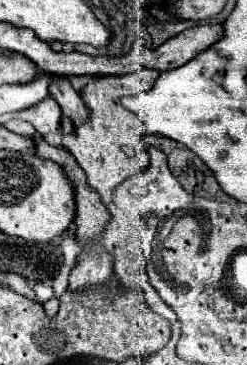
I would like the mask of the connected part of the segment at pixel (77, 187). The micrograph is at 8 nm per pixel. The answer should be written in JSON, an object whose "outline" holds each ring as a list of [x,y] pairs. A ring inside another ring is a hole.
{"outline":[[[46,141],[36,143],[34,151],[42,159],[50,159],[50,161],[58,163],[64,169],[66,177],[72,181],[72,187],[76,193],[76,219],[74,219],[74,223],[76,223],[78,241],[86,241],[86,239],[98,235],[104,229],[106,219],[110,215],[108,215],[106,207],[102,205],[98,193],[88,187],[86,175],[82,173],[76,159],[66,149],[48,145]]]}

